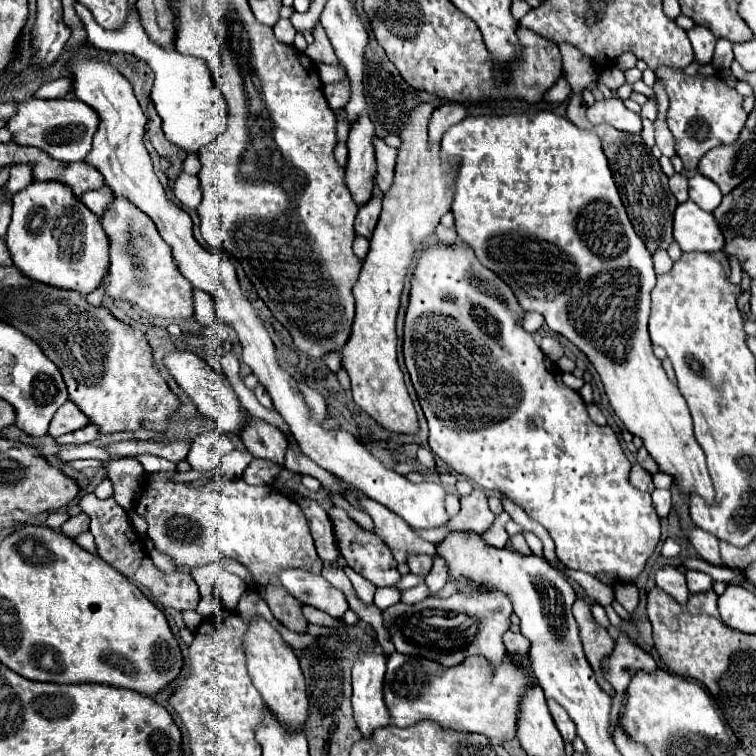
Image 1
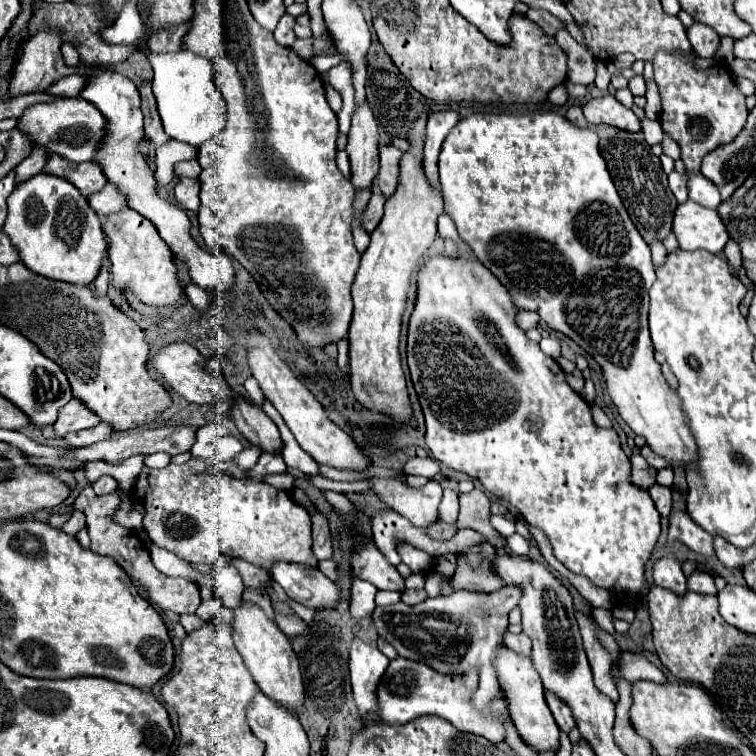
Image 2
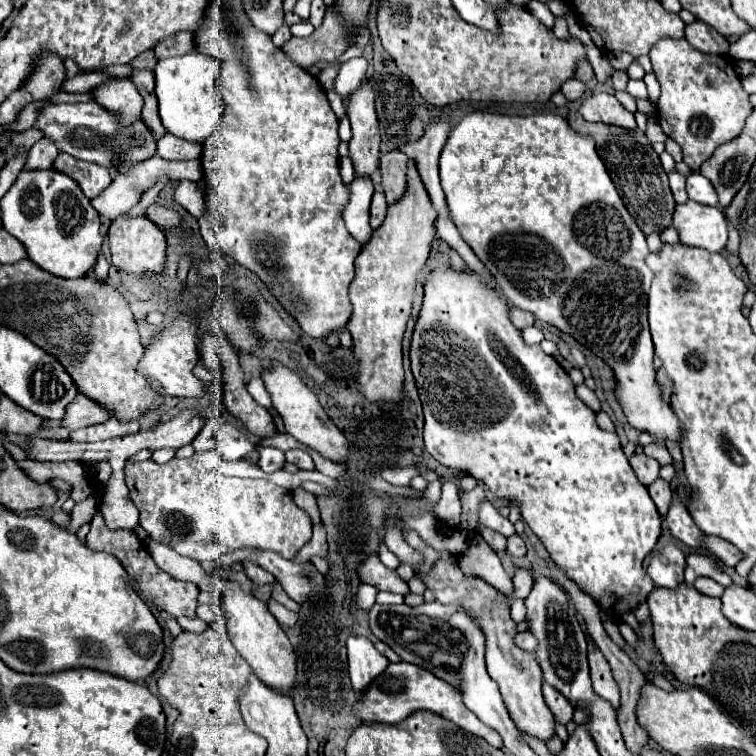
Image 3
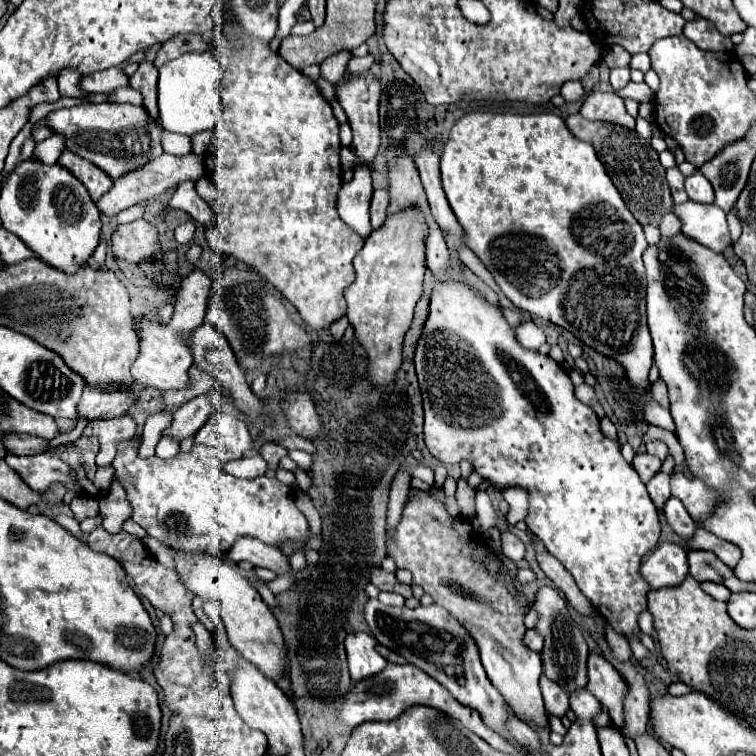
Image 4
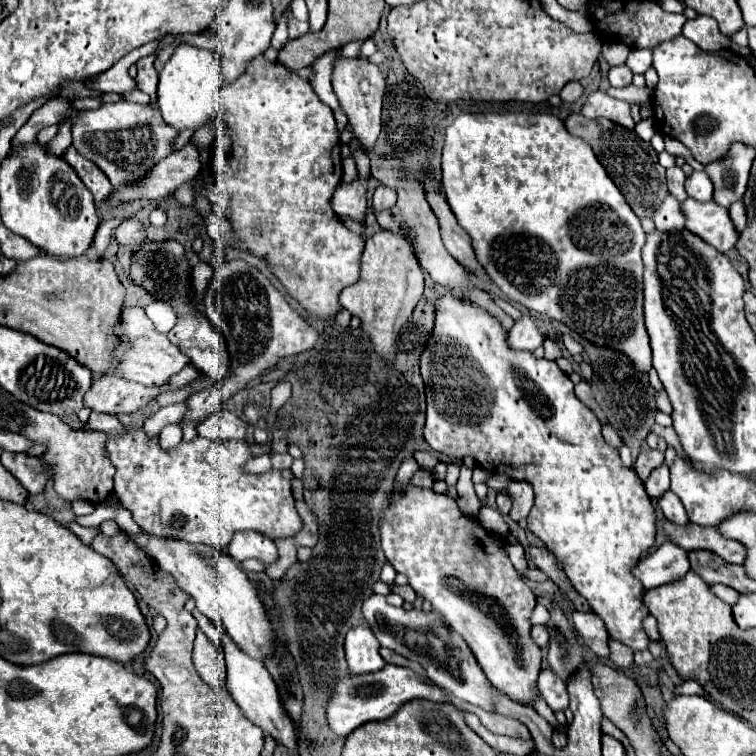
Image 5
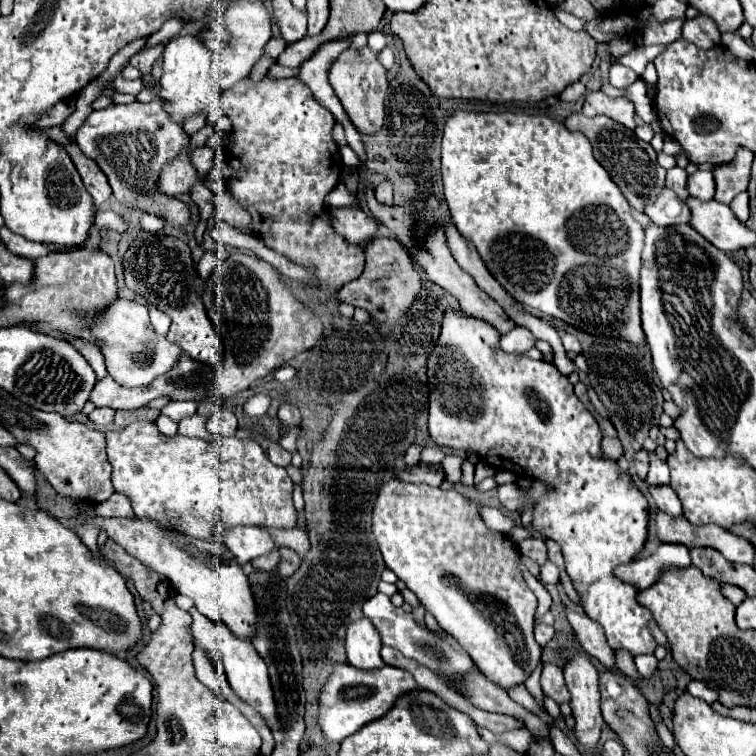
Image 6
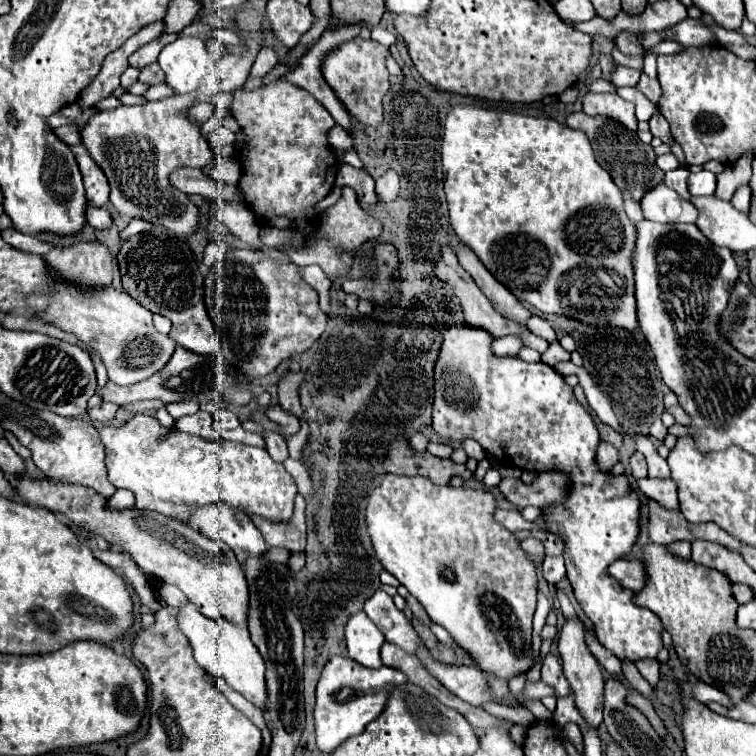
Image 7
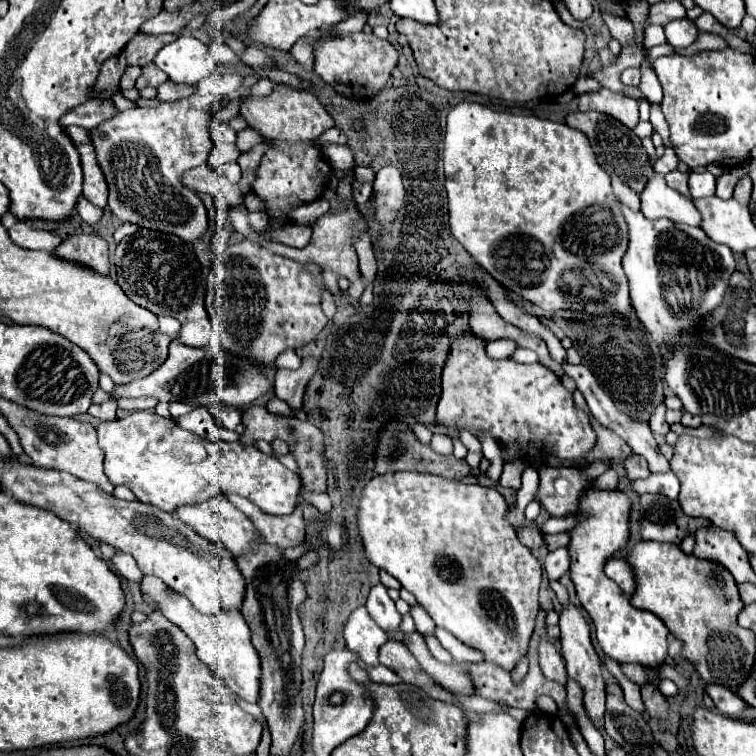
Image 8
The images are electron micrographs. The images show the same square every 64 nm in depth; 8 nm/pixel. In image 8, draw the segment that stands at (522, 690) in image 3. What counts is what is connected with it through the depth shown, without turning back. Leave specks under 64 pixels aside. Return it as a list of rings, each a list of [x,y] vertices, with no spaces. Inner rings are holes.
[[[394,472],[394,474],[376,476],[374,480],[370,480],[366,484],[366,488],[362,492],[362,498],[360,498],[358,526],[360,526],[360,534],[364,538],[366,556],[372,560],[372,564],[376,564],[378,568],[392,574],[408,592],[412,592],[416,596],[418,604],[424,606],[424,610],[436,622],[436,626],[446,628],[448,632],[452,632],[466,646],[480,650],[484,654],[486,662],[492,662],[492,664],[500,666],[502,670],[512,672],[514,666],[528,652],[528,642],[530,642],[530,636],[532,636],[532,630],[534,630],[534,618],[536,618],[538,608],[540,608],[538,588],[540,588],[540,582],[542,582],[542,566],[532,556],[532,552],[520,544],[520,540],[516,536],[516,530],[504,518],[506,512],[508,512],[508,506],[506,506],[504,498],[498,494],[496,488],[484,488],[484,486],[478,486],[478,484],[462,484],[458,480],[440,480],[438,476],[428,476],[428,474],[420,474],[420,472]]]

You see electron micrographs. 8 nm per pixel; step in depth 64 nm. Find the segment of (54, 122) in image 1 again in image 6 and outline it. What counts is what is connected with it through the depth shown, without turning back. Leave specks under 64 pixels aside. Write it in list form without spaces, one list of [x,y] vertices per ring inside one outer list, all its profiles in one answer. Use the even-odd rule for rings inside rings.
[[[152,100],[148,104],[110,104],[108,108],[92,112],[74,136],[74,142],[84,156],[102,168],[118,200],[124,200],[146,212],[154,212],[174,226],[184,226],[190,222],[188,206],[172,196],[156,196],[152,188],[156,188],[160,168],[166,164],[166,160],[172,160],[172,156],[176,156],[176,152],[180,152],[188,140],[190,138],[182,126],[172,122],[164,112],[162,100]]]

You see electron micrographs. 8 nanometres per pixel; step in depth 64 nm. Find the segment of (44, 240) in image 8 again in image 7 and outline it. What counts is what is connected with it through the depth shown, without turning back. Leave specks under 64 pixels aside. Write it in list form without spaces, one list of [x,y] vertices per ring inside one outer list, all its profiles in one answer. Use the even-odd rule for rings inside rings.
[[[6,228],[2,230],[2,238],[16,250],[22,250],[22,252],[30,252],[30,254],[38,254],[38,256],[44,256],[52,246],[46,244],[46,242],[40,242],[38,238],[34,236],[24,236],[22,232],[16,232],[14,228]]]

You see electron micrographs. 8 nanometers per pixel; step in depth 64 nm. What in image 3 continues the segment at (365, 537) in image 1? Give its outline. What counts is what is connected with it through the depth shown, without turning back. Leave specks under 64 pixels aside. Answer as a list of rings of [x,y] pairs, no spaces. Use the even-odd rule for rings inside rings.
[[[376,554],[358,564],[358,576],[362,582],[376,586],[378,590],[388,590],[396,594],[408,594],[408,584],[396,574],[396,570],[386,568]]]

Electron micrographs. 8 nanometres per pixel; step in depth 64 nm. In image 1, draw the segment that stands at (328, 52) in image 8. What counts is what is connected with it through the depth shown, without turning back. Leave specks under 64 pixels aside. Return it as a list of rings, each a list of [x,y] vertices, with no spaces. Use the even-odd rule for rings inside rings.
[[[362,114],[350,128],[348,164],[344,176],[344,184],[348,186],[358,206],[364,206],[372,198],[372,186],[376,174],[372,136],[374,136],[374,124],[366,114]]]

